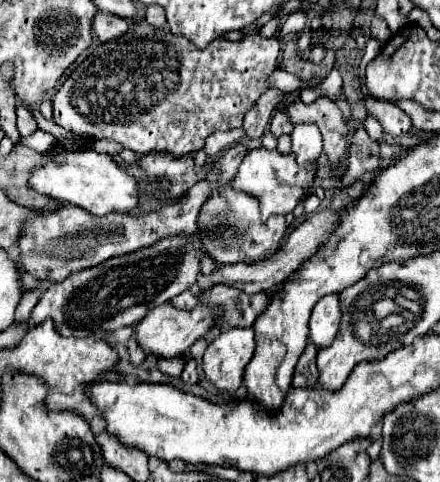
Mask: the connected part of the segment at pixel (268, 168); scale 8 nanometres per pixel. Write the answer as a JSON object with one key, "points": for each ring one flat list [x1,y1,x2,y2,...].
{"points":[[257,147,253,151,247,153,247,157,243,159,237,175,235,175,235,189,243,189,255,197,259,197,261,203,261,217,263,221,269,219,271,215,287,215,295,209,295,205,299,201,303,201,303,197,307,195,309,187,311,187,311,175,317,175,317,163,307,163,307,165,299,165,295,161,293,153,281,155,277,149,269,151,265,147]]}

